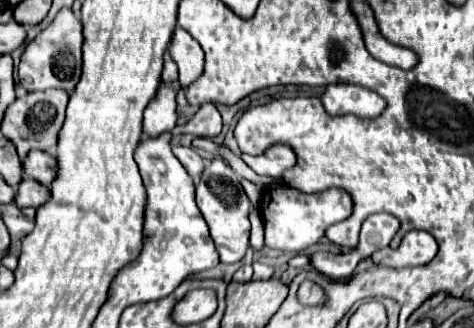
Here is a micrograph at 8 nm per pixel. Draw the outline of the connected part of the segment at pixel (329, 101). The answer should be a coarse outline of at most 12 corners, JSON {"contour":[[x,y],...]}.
{"contour":[[328,85],[330,115],[376,119],[384,99],[360,85]]}

